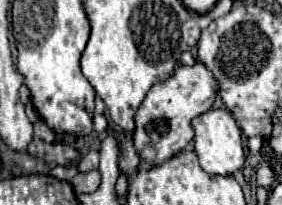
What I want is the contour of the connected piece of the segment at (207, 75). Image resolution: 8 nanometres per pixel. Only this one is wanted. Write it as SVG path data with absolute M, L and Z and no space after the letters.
M195 60L193 66L179 64L171 78L151 86L147 98L135 114L135 146L141 158L151 164L161 164L173 154L181 152L193 140L193 118L209 112L217 94L219 82L201 60Z

